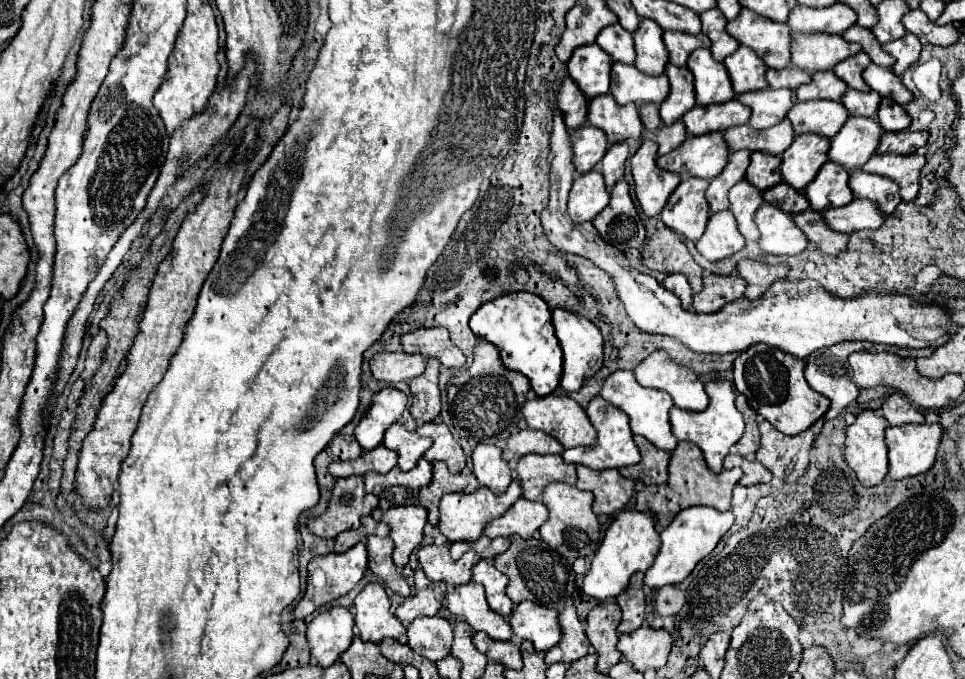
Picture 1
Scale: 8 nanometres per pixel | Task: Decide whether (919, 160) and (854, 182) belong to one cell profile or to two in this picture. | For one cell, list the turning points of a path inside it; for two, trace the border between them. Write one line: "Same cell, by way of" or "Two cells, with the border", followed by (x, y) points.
Two cells, with the border (860, 169), (865, 173), (870, 173), (881, 177), (887, 177), (888, 180), (897, 183), (898, 188), (900, 189), (899, 193), (902, 202)

